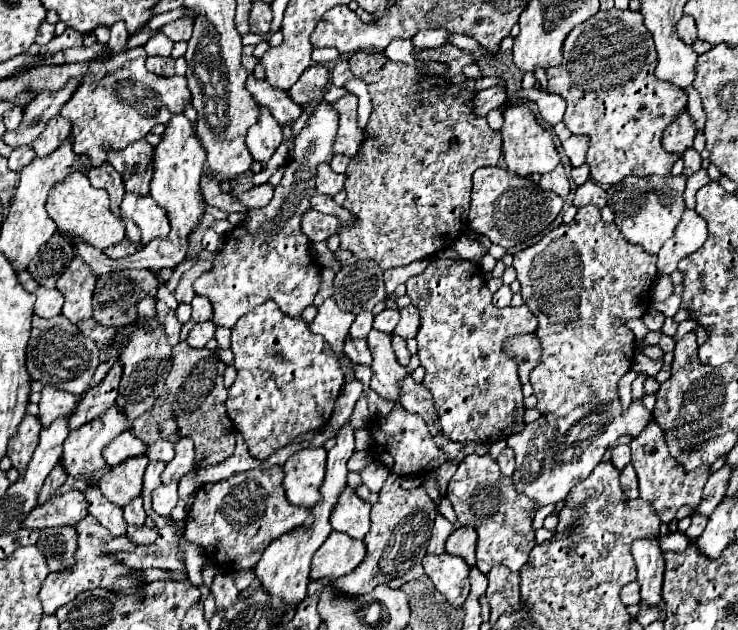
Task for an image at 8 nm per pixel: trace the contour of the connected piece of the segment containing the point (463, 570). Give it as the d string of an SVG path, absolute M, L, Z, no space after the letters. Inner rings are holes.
M448 554L426 556L422 564L426 576L434 582L436 590L446 596L448 604L460 608L470 592L468 582L470 566L460 556L448 556Z

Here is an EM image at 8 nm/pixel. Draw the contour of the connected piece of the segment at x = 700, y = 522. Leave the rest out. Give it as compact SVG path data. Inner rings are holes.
M692 516L692 524L690 524L690 528L686 530L686 536L688 536L690 540L696 540L696 538L704 532L706 522L708 522L708 518L704 518L704 516Z

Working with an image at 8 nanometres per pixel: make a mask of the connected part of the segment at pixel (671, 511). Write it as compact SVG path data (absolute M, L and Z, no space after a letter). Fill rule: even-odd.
M656 422L648 424L648 428L644 428L632 442L632 466L638 474L638 482L640 482L640 498L646 500L648 504L654 506L658 518L662 522L672 522L678 508L688 504L690 508L696 508L700 504L702 498L702 488L708 480L708 468L700 468L700 472L690 472L686 474L680 464L668 454L668 448L664 444L664 434L658 428Z

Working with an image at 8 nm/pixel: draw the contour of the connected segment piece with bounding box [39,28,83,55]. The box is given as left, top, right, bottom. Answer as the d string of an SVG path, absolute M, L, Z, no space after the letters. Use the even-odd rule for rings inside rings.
M67 28L62 35L53 38L48 44L42 46L39 54L46 55L48 53L48 55L54 55L60 50L82 45L83 34L72 28Z

